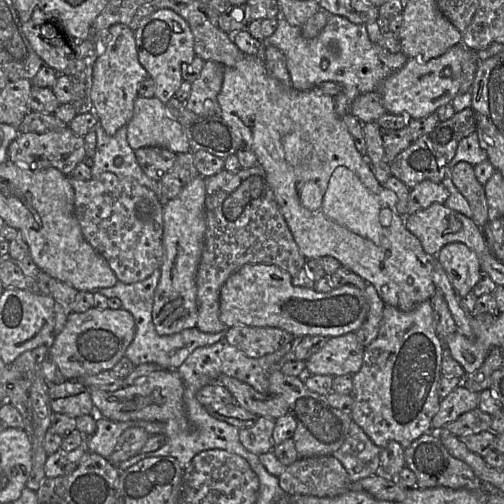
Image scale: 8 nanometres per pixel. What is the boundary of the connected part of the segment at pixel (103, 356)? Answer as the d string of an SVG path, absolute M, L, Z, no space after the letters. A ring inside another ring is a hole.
M92 307L83 313L72 312L64 329L51 341L48 357L57 366L62 380L78 381L86 376L110 371L125 355L127 348L134 339L135 331L136 325L133 315L123 308L113 310L109 307L106 309Z

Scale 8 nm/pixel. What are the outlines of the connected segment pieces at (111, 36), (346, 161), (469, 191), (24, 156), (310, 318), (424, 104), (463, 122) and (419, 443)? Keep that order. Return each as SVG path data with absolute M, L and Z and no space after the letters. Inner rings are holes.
M122 23L103 30L98 40L98 57L93 66L91 101L98 122L107 135L113 136L131 120L139 84L147 77L148 73L138 61L134 31Z
M244 55L235 66L224 68L223 83L217 95L217 102L221 109L221 118L235 133L239 133L244 147L252 150L257 156L257 165L260 165L264 169L267 180L275 194L279 209L293 235L295 243L306 259L321 259L325 256L334 257L340 262L340 267L345 267L360 276L367 285L372 285L385 305L393 306L403 312L411 311L419 303L430 300L433 297L437 291L432 279L433 258L436 256L426 254L419 239L407 230L405 217L399 215L396 211L398 202L396 194L384 188L377 181L367 158L356 149L354 140L343 123L342 118L335 112L335 103L332 96L317 93L314 89L299 91L292 86L285 87L267 71L260 55ZM308 181L317 183L323 196L322 205L314 211L307 209L301 203L301 190Z
M461 161L449 173L454 186L469 203L473 213L472 221L482 229L488 222L488 205L484 186L477 180L474 166Z
M69 127L44 134L20 133L8 147L8 160L19 167L28 167L30 170L55 168L67 176L72 175L75 167L85 159L84 138L74 134Z
M246 264L233 273L220 292L220 320L227 327L279 328L294 337L332 338L356 332L367 317L368 305L362 290L342 286L330 292L293 285L292 275L270 264Z
M459 43L436 58L429 60L408 58L404 66L388 76L377 90L382 96L386 112L408 118L422 118L436 112L441 106L451 103L459 93L463 65L476 52Z
M472 108L456 112L450 119L439 122L429 138L437 156L448 166L456 154L458 143L477 130Z
M428 432L404 449L405 464L416 476L416 488L424 490L436 487L480 490L481 480L463 461L453 457L441 442L438 434Z

